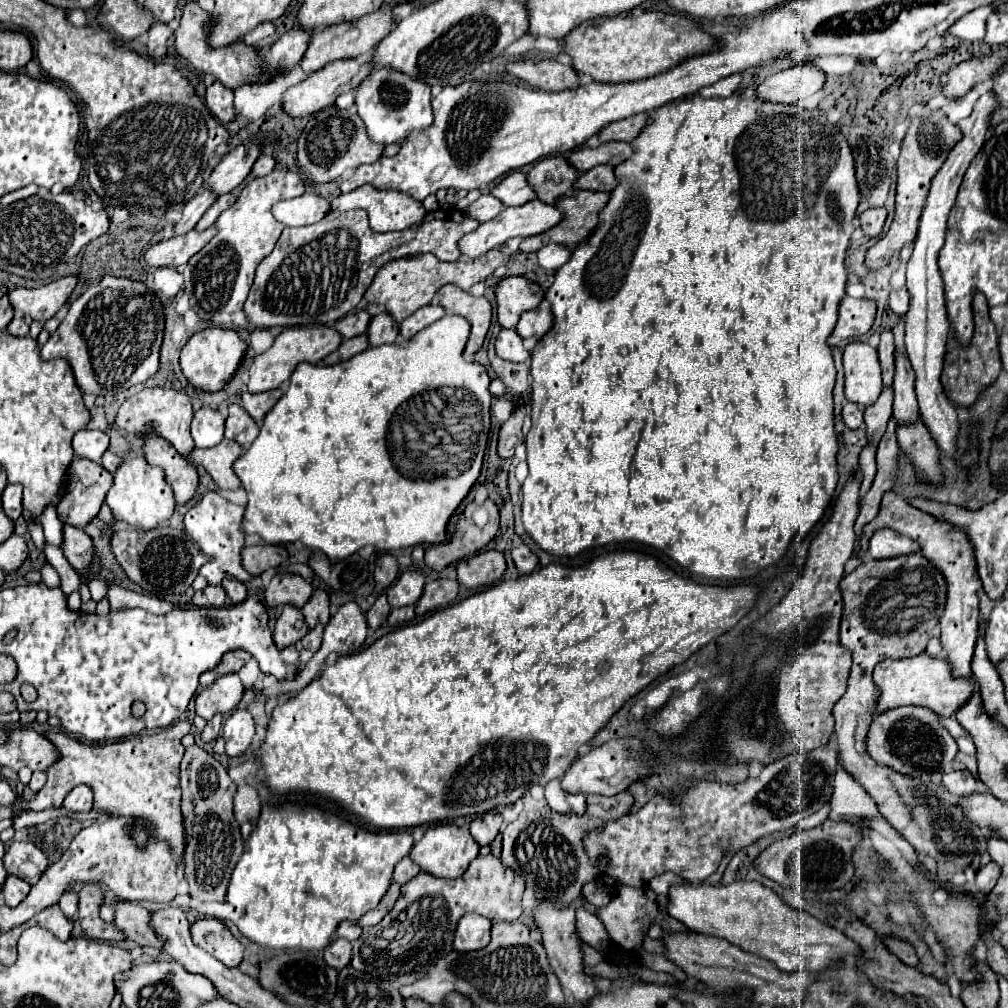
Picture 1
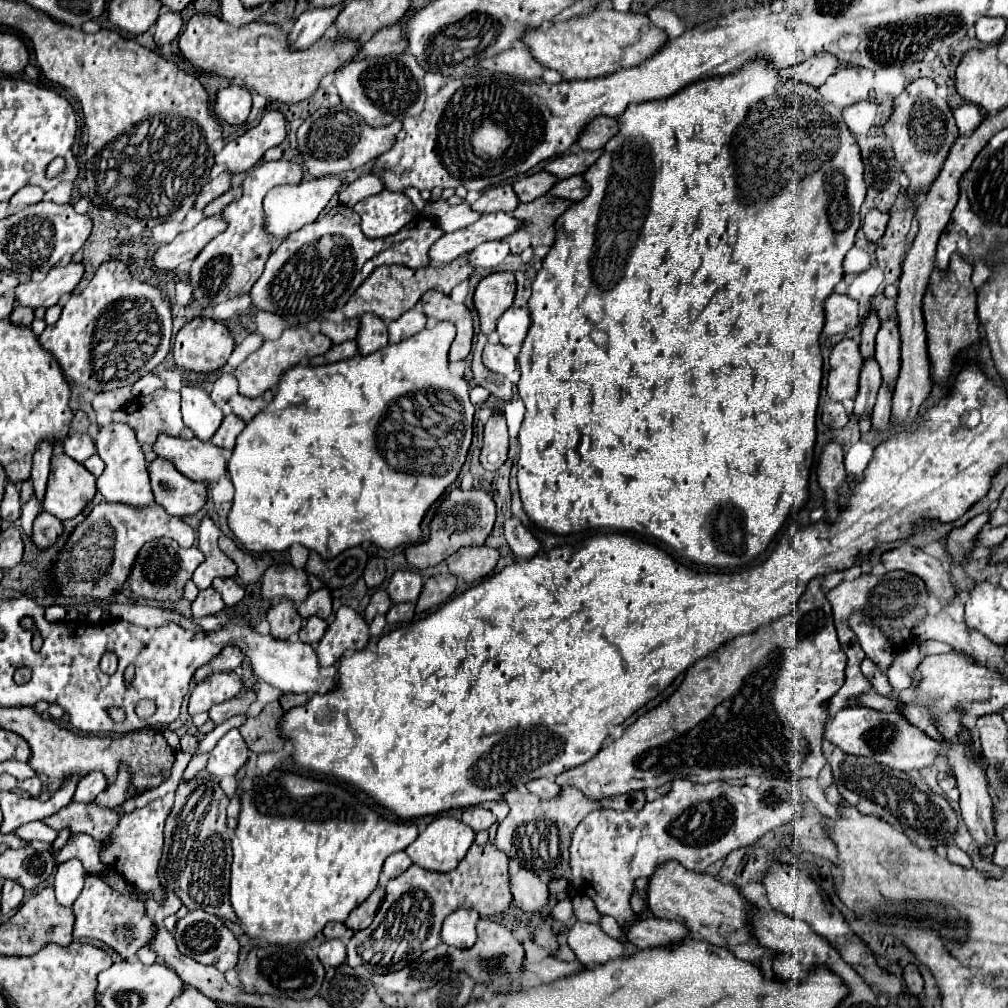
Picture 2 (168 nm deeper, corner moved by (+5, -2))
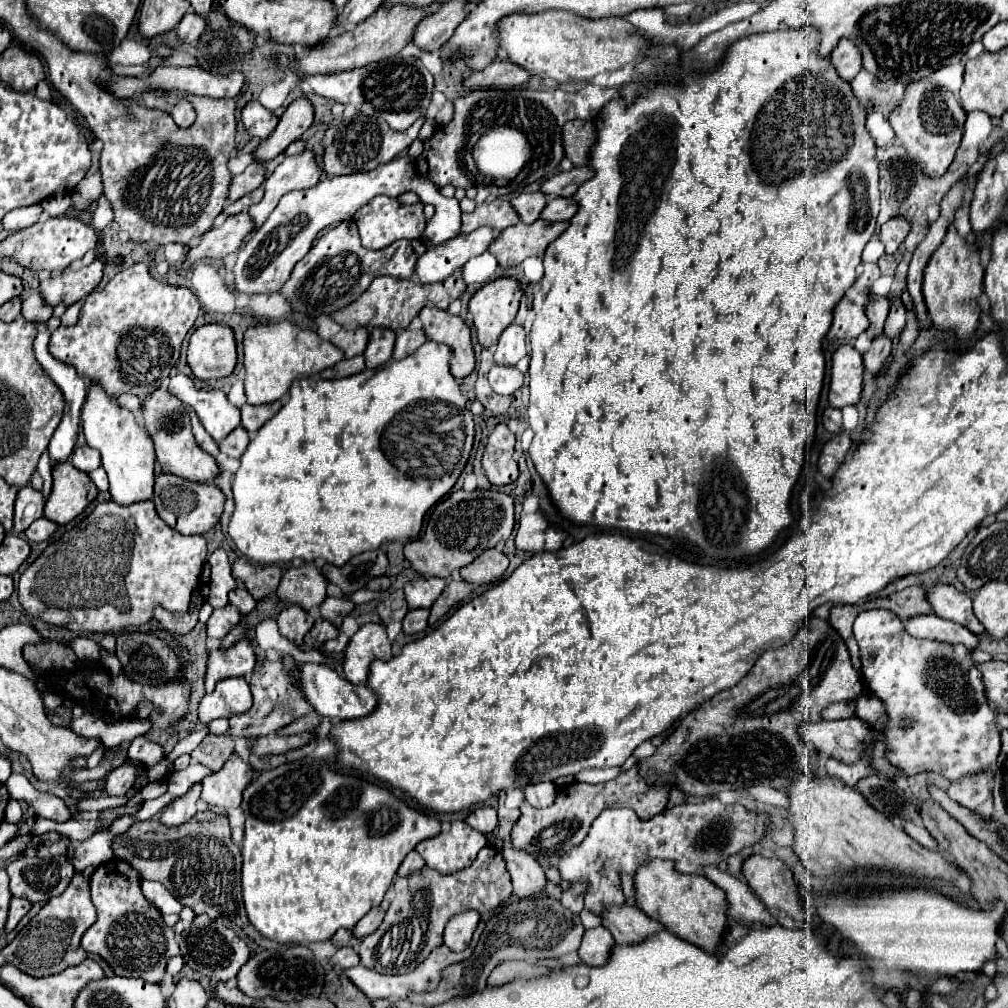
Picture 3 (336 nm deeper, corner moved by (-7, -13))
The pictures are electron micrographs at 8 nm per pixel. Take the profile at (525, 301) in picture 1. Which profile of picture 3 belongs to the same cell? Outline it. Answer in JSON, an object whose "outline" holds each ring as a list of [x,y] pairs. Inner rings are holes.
{"outline":[[[495,279],[483,285],[469,301],[469,313],[477,327],[477,341],[483,347],[493,349],[499,335],[519,311],[523,289],[517,279]]]}

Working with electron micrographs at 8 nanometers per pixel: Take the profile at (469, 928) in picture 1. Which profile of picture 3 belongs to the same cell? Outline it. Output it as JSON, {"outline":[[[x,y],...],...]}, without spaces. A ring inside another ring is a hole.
{"outline":[[[465,911],[465,913],[455,915],[445,927],[443,943],[453,951],[465,951],[479,925],[479,919],[481,915],[477,911]]]}

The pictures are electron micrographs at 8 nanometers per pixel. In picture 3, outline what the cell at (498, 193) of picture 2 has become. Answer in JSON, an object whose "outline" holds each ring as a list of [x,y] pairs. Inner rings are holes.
{"outline":[[[495,199],[495,201],[485,201],[479,205],[473,213],[463,213],[463,233],[471,233],[477,227],[489,225],[495,231],[505,231],[507,227],[519,223],[521,219],[517,217],[517,211],[513,205],[505,199]]]}

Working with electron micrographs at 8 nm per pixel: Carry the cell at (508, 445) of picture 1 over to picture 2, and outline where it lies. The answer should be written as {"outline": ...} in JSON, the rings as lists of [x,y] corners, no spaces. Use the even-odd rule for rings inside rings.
{"outline":[[[493,412],[493,416],[485,422],[483,428],[483,448],[479,462],[485,470],[499,470],[507,460],[509,434],[507,422],[501,412]]]}

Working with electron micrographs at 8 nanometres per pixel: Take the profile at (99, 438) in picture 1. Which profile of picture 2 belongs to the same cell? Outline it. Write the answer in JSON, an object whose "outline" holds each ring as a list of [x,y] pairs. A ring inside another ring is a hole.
{"outline":[[[69,434],[63,440],[63,450],[69,458],[77,460],[77,462],[85,462],[89,456],[95,454],[95,446],[89,434]]]}

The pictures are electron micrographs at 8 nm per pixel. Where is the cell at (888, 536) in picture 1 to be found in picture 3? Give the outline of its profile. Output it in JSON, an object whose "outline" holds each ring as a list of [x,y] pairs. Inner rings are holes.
{"outline":[[[935,583],[933,587],[927,587],[927,601],[931,603],[935,615],[961,623],[977,635],[985,631],[983,625],[973,615],[971,597],[965,591],[957,591],[949,583]]]}

